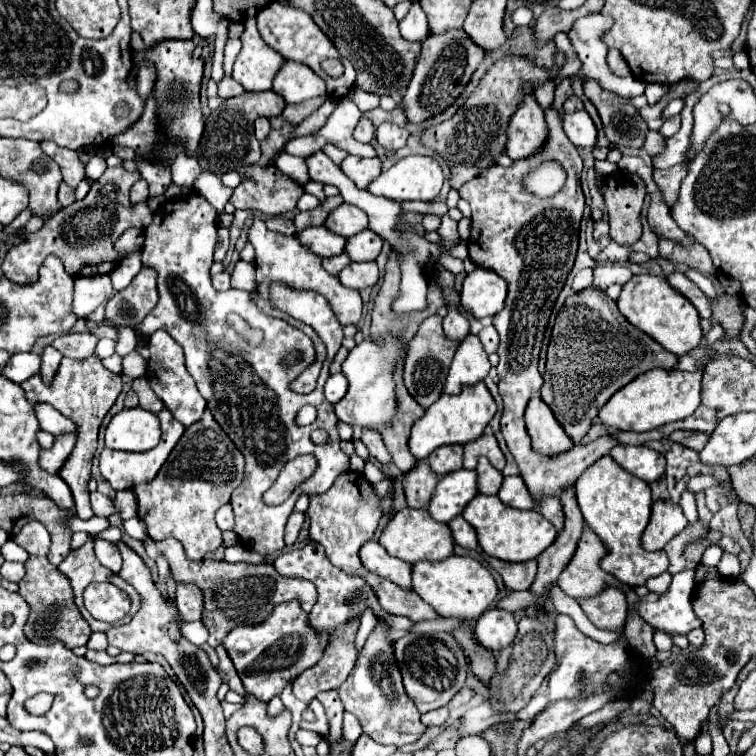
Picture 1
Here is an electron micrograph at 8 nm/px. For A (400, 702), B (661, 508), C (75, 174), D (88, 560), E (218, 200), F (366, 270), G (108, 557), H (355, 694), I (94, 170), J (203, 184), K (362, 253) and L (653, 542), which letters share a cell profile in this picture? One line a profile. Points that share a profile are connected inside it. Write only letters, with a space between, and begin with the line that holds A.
A H
B L
C
D
E J
F
G
I
K

